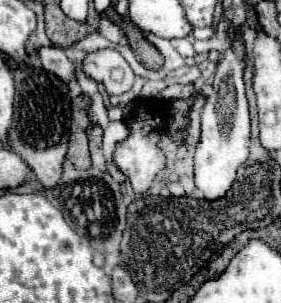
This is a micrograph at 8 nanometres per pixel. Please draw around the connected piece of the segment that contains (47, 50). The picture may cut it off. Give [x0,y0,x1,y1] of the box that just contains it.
[39,47,75,83]

